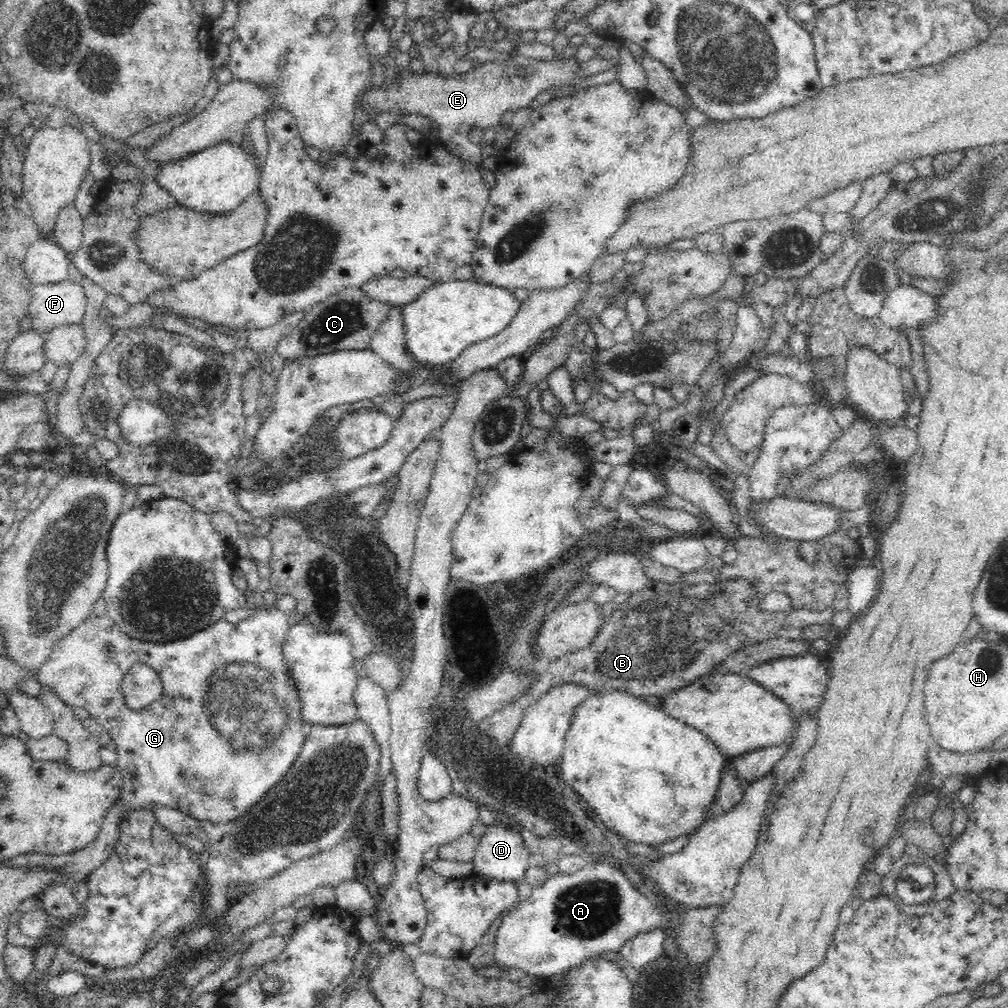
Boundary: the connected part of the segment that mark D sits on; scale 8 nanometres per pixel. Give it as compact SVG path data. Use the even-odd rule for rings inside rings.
M506 825L487 826L485 833L479 836L479 843L473 858L473 870L475 874L492 877L506 882L520 883L526 874L528 858L531 850L524 843L524 837L518 831L506 827Z

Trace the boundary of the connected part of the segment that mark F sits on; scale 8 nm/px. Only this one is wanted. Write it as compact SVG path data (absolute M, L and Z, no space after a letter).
M74 281L36 284L28 315L32 319L32 328L46 336L53 328L81 324L86 307L85 290Z

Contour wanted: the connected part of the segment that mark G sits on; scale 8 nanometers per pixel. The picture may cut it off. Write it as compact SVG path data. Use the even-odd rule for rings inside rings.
M259 606L252 610L252 614L236 624L222 618L212 623L208 628L196 631L192 636L171 643L151 643L131 638L121 631L121 628L107 614L97 616L90 615L80 626L77 626L70 634L57 642L46 664L37 672L37 681L42 686L59 696L66 705L86 709L94 723L104 727L104 730L116 740L118 760L116 767L122 777L121 800L129 810L147 810L152 806L164 806L179 810L185 815L216 823L227 823L246 814L280 779L290 770L293 762L298 758L307 737L308 726L302 718L302 705L299 694L289 677L289 670L283 657L283 646L290 624L289 614L280 611L276 606ZM136 663L144 663L159 672L163 682L163 693L157 706L147 708L140 712L131 710L124 703L120 690L124 675L131 666Z

